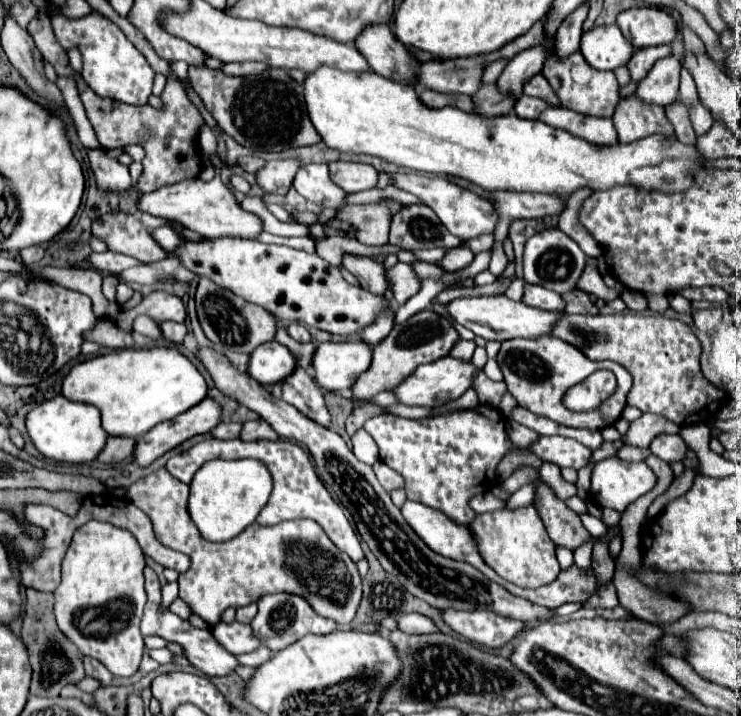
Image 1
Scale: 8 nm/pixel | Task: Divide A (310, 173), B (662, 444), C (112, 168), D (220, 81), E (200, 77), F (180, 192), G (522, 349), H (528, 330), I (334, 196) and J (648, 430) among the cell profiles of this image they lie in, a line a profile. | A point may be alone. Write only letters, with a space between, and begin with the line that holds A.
A I
B
C
D E
F
G
H
J

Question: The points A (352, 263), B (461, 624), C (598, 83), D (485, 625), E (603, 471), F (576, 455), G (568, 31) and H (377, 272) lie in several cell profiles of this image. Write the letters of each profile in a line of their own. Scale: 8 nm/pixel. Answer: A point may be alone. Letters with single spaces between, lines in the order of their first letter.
A H
B D
C
E
F
G

